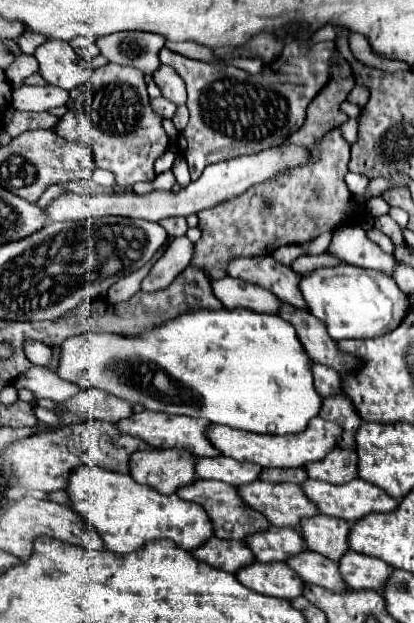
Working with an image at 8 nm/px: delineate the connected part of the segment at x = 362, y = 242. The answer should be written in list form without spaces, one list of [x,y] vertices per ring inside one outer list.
[[[361,226],[339,228],[337,234],[333,234],[327,254],[343,260],[345,264],[377,270],[389,276],[393,276],[393,270],[397,268],[395,256],[383,252],[373,240],[369,240],[367,232]]]

